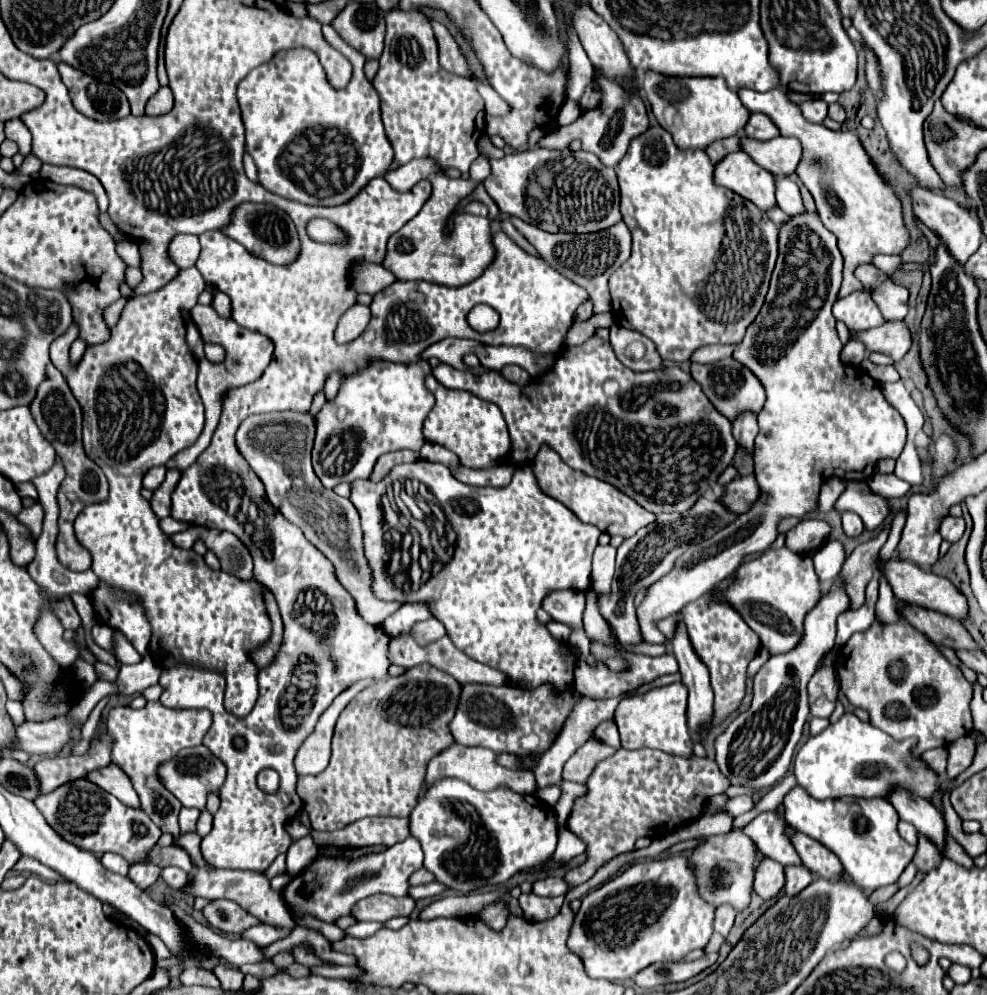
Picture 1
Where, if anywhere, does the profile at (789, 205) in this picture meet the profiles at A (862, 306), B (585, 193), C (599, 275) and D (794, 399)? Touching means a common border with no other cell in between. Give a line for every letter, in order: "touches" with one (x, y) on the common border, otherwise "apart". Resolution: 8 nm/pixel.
A: apart
B: apart
C: apart
D: touches (799, 214)

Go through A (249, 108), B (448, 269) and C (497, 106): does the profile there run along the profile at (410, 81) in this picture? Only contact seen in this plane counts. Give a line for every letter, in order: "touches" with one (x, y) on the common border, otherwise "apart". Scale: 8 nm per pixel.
A: touches (382, 120)
B: touches (423, 158)
C: touches (483, 100)

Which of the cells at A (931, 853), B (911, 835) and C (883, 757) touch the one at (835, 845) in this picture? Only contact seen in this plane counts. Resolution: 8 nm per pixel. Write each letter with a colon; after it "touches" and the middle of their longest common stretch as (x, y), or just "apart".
A: touches (915, 854)
B: touches (902, 836)
C: touches (838, 798)

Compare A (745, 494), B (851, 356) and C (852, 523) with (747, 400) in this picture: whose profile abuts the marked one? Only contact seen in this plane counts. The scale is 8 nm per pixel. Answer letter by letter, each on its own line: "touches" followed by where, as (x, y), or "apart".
A: apart
B: apart
C: apart

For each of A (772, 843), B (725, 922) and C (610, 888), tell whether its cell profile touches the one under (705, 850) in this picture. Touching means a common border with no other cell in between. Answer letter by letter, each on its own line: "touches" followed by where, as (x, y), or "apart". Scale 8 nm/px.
A: touches (750, 838)
B: touches (730, 907)
C: touches (695, 884)

